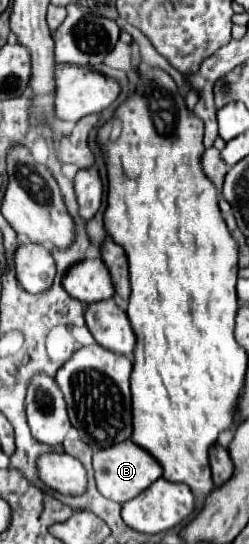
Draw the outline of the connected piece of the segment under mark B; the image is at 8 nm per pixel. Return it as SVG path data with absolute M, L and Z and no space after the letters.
M127 440L123 444L115 444L113 448L99 450L93 456L93 470L95 470L95 482L97 482L99 492L105 498L111 498L121 504L139 496L147 486L151 486L163 474L161 464L147 450L133 444L131 440Z

